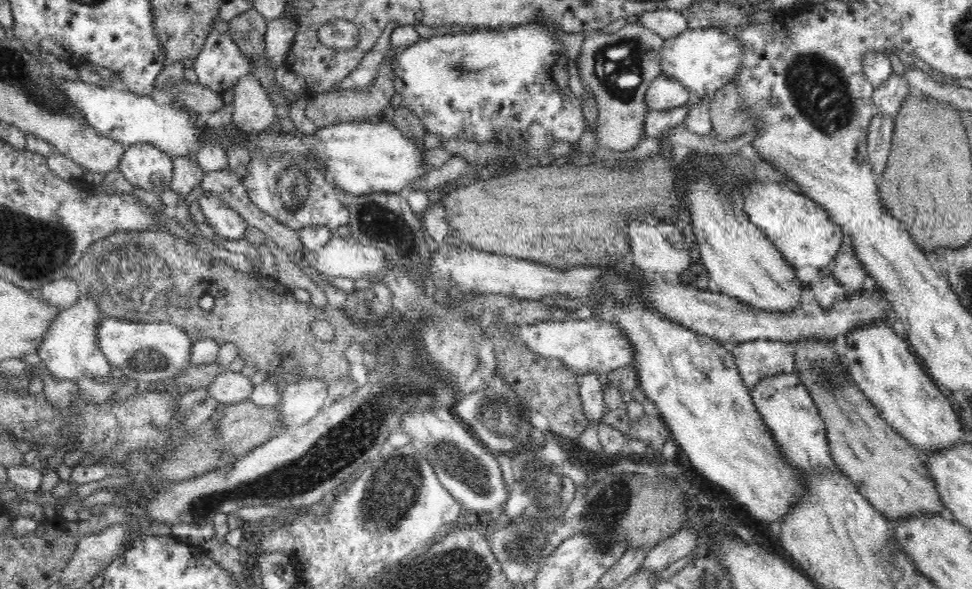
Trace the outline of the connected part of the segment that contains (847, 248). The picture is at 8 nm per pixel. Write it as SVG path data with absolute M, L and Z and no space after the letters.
M845 239L825 273L832 275L842 287L856 292L862 288L864 278L868 275L864 267L860 264L857 252L853 250L851 240Z

